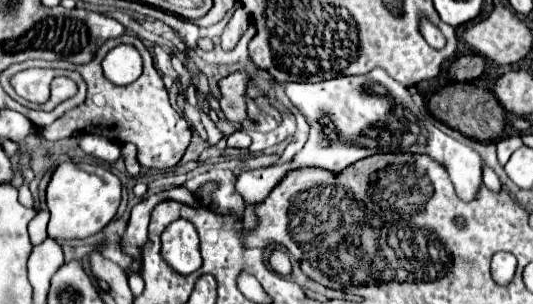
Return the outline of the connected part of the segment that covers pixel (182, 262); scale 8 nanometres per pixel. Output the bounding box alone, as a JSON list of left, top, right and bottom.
[162,219,202,275]

